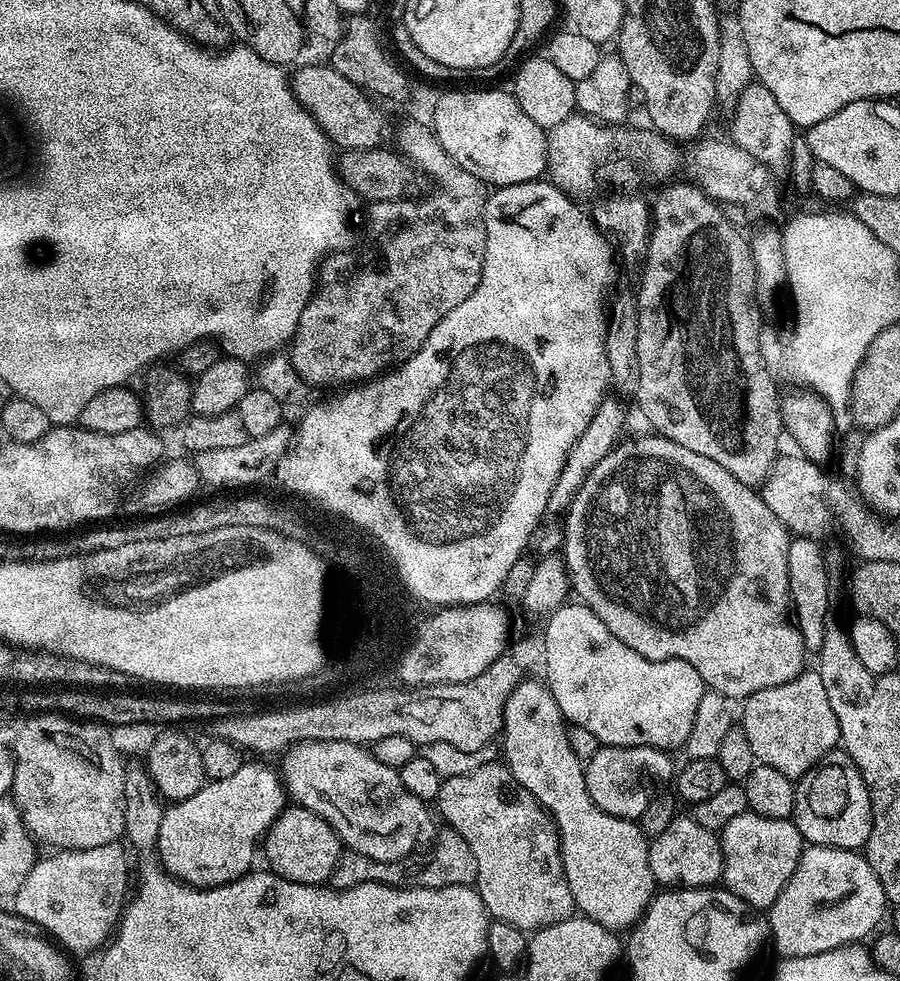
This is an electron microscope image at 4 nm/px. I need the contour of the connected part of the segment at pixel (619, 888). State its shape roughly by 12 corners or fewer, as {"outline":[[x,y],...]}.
{"outline":[[543,683],[504,707],[503,763],[552,817],[576,908],[631,929],[649,837],[593,803]]}

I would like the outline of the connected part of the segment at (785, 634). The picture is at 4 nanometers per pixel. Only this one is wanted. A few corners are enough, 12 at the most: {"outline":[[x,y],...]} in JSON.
{"outline":[[659,434],[624,452],[624,638],[737,702],[805,671],[790,532]]}

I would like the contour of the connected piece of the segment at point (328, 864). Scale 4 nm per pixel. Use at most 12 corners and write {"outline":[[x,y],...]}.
{"outline":[[285,807],[262,840],[271,871],[323,885],[342,841],[322,817]]}

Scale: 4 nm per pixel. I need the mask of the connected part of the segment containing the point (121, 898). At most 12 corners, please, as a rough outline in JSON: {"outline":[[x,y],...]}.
{"outline":[[120,842],[37,859],[20,917],[69,953],[113,935],[126,904]]}

